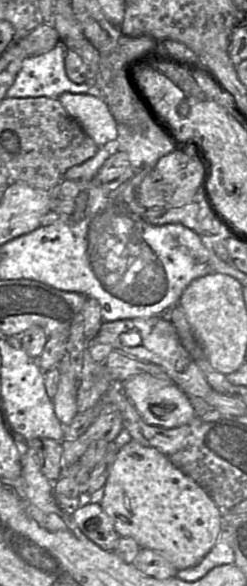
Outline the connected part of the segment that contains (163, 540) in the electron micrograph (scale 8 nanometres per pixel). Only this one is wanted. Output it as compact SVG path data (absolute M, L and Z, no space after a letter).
M134 440L119 448L105 485L94 499L98 499L120 536L132 537L141 548L162 554L177 570L198 565L213 548L223 528L224 511L201 486L176 468L158 449L143 446Z

